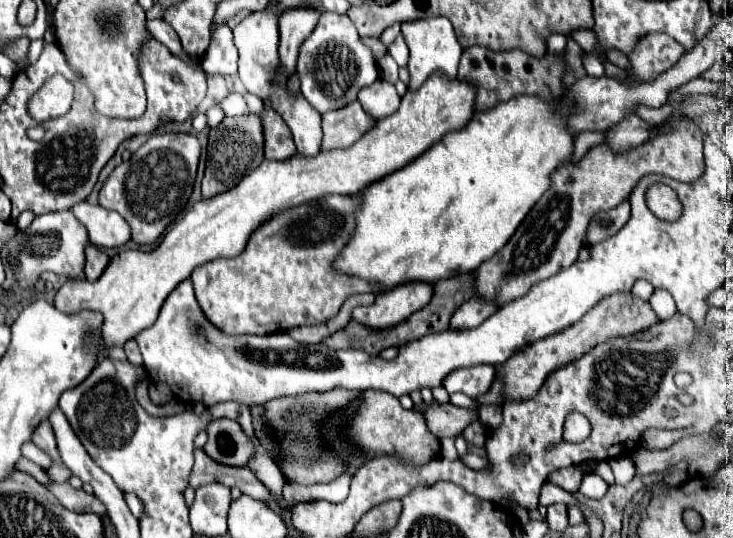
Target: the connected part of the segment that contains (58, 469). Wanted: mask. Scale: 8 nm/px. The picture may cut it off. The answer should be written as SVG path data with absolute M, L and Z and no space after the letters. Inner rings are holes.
M53 463L53 465L46 470L53 482L62 483L67 481L70 476L70 470L63 463Z

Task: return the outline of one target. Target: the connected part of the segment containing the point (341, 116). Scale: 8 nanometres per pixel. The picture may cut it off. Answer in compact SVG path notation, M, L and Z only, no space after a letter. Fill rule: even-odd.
M360 101L346 105L344 109L336 109L332 113L322 115L324 141L322 149L344 149L356 143L364 133L368 133L378 119L366 113Z

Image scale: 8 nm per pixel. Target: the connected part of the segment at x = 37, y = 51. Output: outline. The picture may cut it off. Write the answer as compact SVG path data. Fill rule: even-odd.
M43 39L31 42L28 53L28 62L26 65L22 66L22 70L25 70L28 66L33 65L38 60L44 47L44 43L45 41Z

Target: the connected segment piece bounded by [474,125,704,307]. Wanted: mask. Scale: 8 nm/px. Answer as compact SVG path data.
M680 125L676 133L656 137L656 141L648 141L640 145L640 149L632 149L632 153L624 155L614 155L608 147L598 145L592 147L578 165L568 163L558 167L550 177L550 189L530 209L504 249L474 271L474 297L488 303L498 301L498 307L502 307L508 301L524 297L524 293L544 277L572 265L578 257L578 249L586 245L584 237L592 215L626 201L638 181L650 173L696 181L696 177L704 173L700 129L694 125Z

